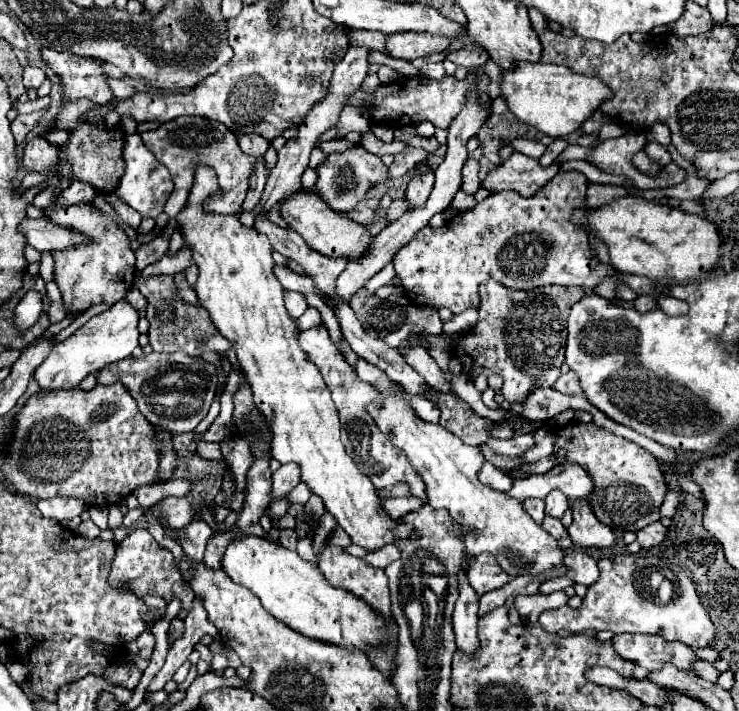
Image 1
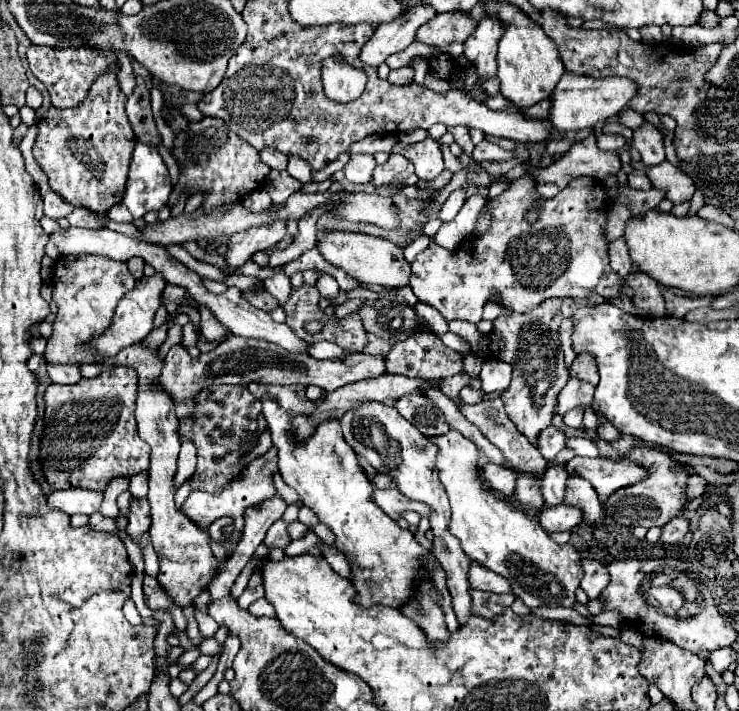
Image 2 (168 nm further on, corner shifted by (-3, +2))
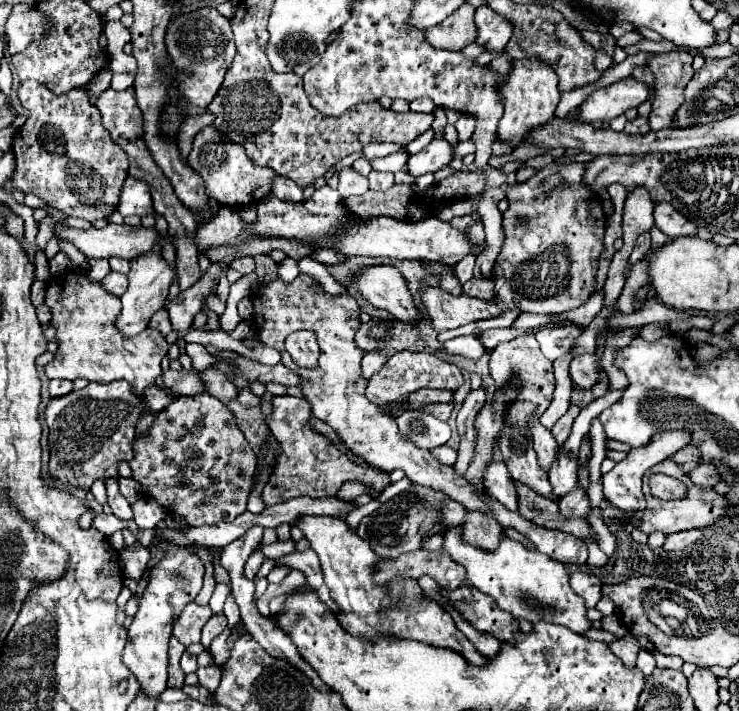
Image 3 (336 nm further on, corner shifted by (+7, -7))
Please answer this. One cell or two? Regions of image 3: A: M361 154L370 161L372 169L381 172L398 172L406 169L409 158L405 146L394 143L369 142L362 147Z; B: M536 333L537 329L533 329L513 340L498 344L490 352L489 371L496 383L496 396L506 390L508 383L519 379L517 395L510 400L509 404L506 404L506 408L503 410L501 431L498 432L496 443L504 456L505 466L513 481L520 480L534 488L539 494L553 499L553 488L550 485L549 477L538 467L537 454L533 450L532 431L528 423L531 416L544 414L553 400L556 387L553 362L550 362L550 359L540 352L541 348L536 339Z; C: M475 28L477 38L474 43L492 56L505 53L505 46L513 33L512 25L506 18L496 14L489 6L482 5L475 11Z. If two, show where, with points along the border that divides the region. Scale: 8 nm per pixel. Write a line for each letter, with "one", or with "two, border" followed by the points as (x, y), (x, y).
A: two, border (404, 149), (393, 151), (370, 161)
B: one
C: one

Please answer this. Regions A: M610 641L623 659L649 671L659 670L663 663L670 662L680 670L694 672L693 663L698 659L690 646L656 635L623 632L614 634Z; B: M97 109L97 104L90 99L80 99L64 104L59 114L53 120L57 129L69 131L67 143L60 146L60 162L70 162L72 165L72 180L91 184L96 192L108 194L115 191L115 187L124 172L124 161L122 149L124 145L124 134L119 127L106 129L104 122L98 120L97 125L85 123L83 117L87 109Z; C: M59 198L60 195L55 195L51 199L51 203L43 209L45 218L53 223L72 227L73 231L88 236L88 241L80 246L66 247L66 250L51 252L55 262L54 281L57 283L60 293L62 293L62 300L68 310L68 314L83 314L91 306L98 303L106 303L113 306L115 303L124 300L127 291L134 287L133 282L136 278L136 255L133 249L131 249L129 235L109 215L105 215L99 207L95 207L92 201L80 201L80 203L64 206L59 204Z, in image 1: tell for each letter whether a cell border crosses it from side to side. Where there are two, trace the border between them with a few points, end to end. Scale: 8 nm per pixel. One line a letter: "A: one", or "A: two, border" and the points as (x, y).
A: one
B: one
C: one

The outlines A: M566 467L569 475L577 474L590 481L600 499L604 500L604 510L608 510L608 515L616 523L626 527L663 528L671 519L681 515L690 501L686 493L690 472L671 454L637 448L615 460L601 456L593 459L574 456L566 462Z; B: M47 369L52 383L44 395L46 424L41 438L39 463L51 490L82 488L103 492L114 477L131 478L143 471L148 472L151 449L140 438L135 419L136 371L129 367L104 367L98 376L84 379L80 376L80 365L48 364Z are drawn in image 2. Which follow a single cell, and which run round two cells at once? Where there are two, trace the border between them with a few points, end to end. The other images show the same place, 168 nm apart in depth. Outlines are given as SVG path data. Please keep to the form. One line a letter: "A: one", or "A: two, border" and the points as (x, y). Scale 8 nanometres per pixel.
A: two, border (625, 456), (636, 460), (646, 471), (646, 475), (634, 484), (618, 488), (603, 499)
B: two, border (80, 378), (71, 384), (52, 383)

